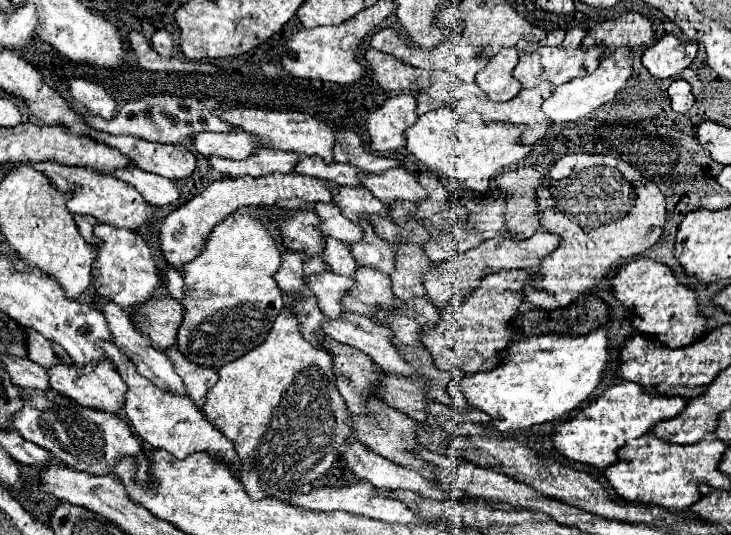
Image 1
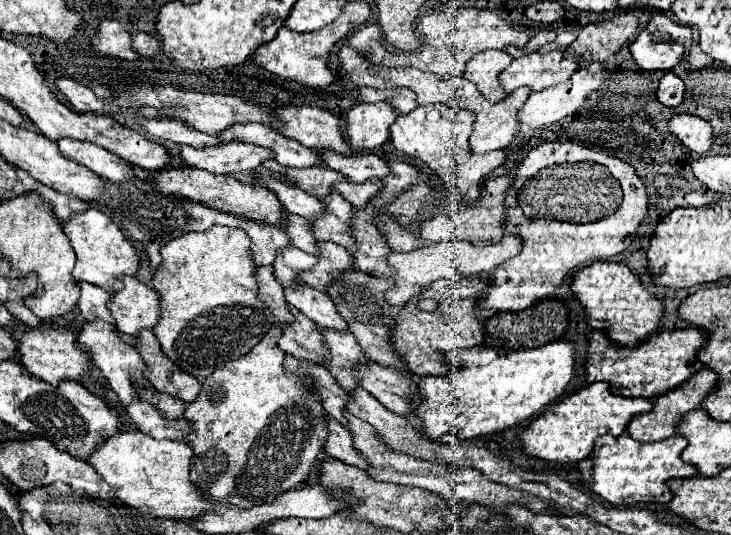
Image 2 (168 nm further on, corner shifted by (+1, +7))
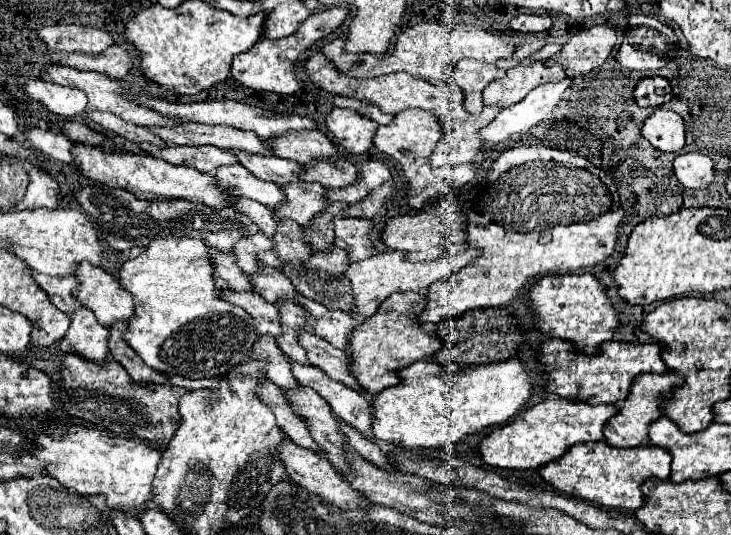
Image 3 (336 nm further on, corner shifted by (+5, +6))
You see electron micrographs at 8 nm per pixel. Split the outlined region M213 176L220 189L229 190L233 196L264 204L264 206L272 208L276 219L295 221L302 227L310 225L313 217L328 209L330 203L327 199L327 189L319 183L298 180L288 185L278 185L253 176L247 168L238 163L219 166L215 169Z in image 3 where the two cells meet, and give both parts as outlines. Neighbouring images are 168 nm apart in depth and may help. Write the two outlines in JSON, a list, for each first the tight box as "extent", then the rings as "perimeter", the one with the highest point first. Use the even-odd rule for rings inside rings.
[{"extent":[213,164,285,208],"perimeter":[[[241,164],[219,166],[213,176],[216,185],[225,191],[229,190],[233,196],[247,198],[269,208],[282,205],[285,201],[278,184],[253,176]]]},{"extent":[272,181,328,227],"perimeter":[[[296,181],[288,185],[278,185],[285,196],[282,205],[272,207],[276,219],[297,222],[305,227],[313,217],[328,209],[327,189],[315,182]]]}]

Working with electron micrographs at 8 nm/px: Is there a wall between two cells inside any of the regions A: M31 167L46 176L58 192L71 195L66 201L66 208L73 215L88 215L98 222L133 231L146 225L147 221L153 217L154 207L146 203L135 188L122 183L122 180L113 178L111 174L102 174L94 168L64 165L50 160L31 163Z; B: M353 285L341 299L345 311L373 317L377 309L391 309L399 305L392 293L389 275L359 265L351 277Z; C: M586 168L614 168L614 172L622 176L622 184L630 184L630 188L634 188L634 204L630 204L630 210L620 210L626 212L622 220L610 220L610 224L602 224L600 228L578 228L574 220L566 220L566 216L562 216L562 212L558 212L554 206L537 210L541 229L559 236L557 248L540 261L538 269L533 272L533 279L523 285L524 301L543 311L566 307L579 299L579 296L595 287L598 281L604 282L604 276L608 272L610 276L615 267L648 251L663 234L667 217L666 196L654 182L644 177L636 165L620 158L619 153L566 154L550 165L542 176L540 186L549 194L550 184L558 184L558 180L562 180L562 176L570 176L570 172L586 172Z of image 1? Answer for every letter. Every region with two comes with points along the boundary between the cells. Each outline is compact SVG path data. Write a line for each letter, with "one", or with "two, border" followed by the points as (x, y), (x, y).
A: one
B: one
C: one

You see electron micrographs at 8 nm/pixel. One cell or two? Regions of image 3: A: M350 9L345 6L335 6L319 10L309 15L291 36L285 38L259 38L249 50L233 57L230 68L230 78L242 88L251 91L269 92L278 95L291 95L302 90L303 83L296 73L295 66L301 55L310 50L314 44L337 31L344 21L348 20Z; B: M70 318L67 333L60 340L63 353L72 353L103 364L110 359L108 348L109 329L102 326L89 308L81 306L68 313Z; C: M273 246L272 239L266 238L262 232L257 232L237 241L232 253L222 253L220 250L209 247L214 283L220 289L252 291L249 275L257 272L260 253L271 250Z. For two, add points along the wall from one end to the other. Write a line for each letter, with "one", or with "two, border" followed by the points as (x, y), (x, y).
A: one
B: one
C: two, border (232, 253), (235, 262), (248, 275)

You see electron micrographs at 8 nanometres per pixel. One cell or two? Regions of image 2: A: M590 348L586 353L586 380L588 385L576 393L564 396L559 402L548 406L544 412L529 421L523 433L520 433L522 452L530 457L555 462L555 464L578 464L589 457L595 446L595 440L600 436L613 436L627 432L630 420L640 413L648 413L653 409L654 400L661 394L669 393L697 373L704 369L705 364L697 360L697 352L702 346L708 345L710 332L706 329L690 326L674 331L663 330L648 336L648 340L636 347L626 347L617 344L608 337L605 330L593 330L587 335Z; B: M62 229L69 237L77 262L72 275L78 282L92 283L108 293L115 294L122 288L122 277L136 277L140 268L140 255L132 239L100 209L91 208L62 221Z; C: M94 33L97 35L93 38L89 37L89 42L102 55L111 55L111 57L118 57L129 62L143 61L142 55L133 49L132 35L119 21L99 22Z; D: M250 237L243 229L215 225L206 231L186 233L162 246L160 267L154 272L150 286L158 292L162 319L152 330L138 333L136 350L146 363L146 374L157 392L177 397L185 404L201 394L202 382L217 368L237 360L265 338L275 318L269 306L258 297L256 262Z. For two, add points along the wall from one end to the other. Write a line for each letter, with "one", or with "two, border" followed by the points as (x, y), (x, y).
A: two, border (588, 384), (595, 381), (604, 381), (616, 394), (644, 396), (654, 399)
B: one
C: one
D: two, border (152, 329), (161, 351), (183, 371), (196, 376), (202, 381)

